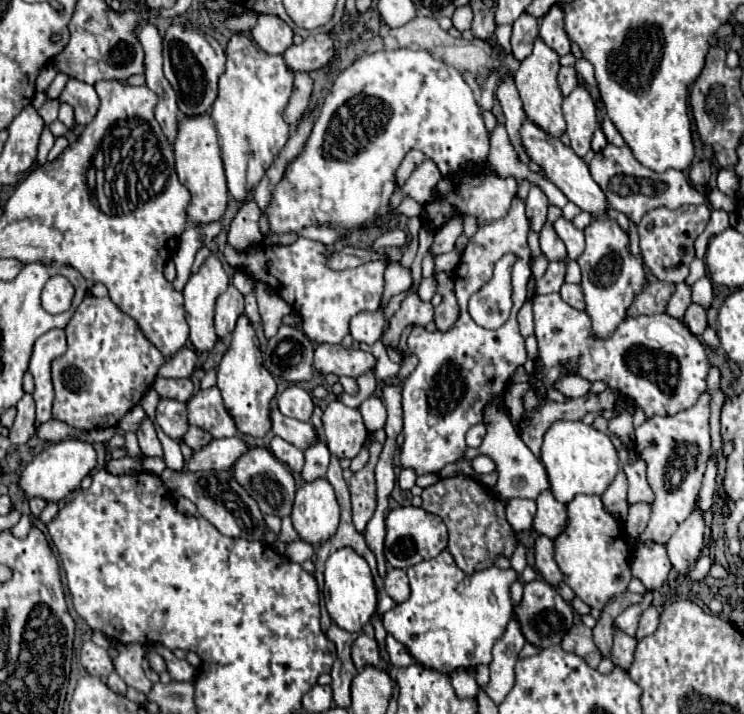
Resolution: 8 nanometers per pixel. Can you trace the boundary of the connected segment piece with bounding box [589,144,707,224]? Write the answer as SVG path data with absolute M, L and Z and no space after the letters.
M609 144L607 148L603 148L601 152L597 152L593 156L593 160L589 162L589 170L591 170L595 182L605 192L609 206L615 208L617 212L623 212L635 224L639 224L647 212L661 208L661 206L679 208L683 204L707 202L707 198L701 192L691 190L691 184L689 184L685 172L671 168L671 170L657 174L657 172L645 168L643 164L639 164L627 146L619 148L619 146Z

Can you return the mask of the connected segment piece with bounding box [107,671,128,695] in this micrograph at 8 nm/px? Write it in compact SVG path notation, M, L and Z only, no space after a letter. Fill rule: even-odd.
M111 672L108 676L107 685L116 693L125 695L128 687L124 683L124 681L120 678L120 676L115 672Z

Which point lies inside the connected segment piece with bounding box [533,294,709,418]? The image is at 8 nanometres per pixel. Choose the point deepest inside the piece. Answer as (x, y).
(655, 361)

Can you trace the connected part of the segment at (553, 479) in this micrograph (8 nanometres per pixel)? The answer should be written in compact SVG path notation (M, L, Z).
M557 420L547 430L541 446L541 462L547 468L553 496L563 504L569 504L577 494L601 496L619 470L619 456L611 438L593 426L573 420Z

